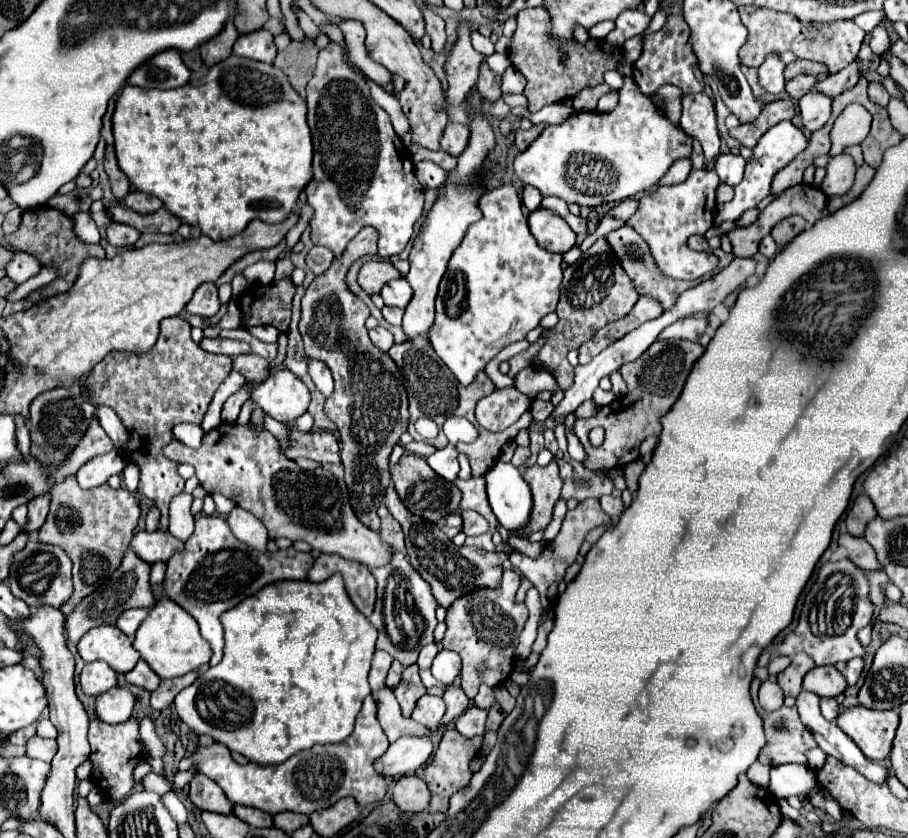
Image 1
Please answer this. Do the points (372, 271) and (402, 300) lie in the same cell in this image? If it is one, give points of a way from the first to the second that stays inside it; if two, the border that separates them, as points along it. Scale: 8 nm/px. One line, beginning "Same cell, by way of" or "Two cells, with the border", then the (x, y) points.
Two cells, with the border (380, 295), (381, 290), (383, 289), (383, 286), (385, 286), (385, 284), (391, 283), (393, 280), (398, 280), (399, 278), (404, 277)

